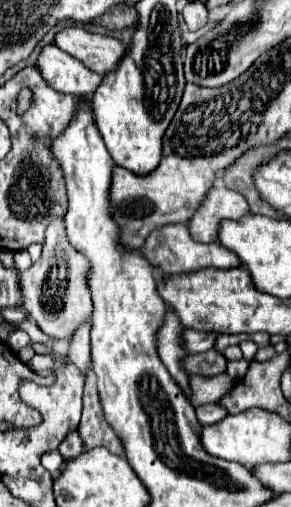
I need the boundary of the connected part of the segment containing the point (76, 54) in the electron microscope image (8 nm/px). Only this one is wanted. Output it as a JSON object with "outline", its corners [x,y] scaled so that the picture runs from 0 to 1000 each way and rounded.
{"outline":[[[230,51],[210,63],[196,63],[189,87],[347,150],[354,142],[395,134],[409,110],[423,110],[423,95],[436,95],[388,71],[326,67],[278,51]]]}

